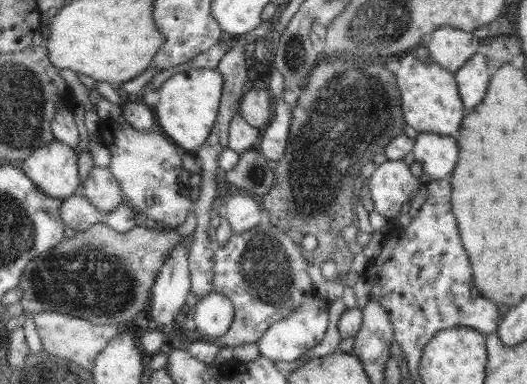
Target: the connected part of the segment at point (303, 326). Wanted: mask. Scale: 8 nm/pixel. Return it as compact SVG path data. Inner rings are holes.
M313 295L306 303L287 317L269 326L265 333L256 341L260 355L275 361L295 361L308 349L315 347L323 337L329 323L329 301Z

